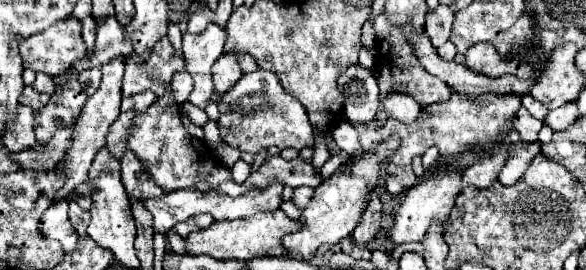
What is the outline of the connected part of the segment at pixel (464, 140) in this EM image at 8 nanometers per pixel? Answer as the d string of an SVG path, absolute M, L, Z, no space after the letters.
M456 92L450 96L446 102L438 102L432 106L422 108L420 116L412 124L402 124L394 118L388 118L384 124L378 124L376 120L360 124L360 122L350 122L358 134L360 134L360 144L362 150L370 150L378 140L386 140L392 134L400 136L400 148L386 160L386 190L390 194L400 194L408 190L416 176L412 172L412 158L418 154L424 154L428 146L438 146L442 156L454 156L464 152L470 146L484 146L490 148L494 146L494 140L500 138L508 128L514 118L514 112L520 108L520 96L496 96L496 94L486 94L480 96L478 100L470 100L468 96L458 96Z

